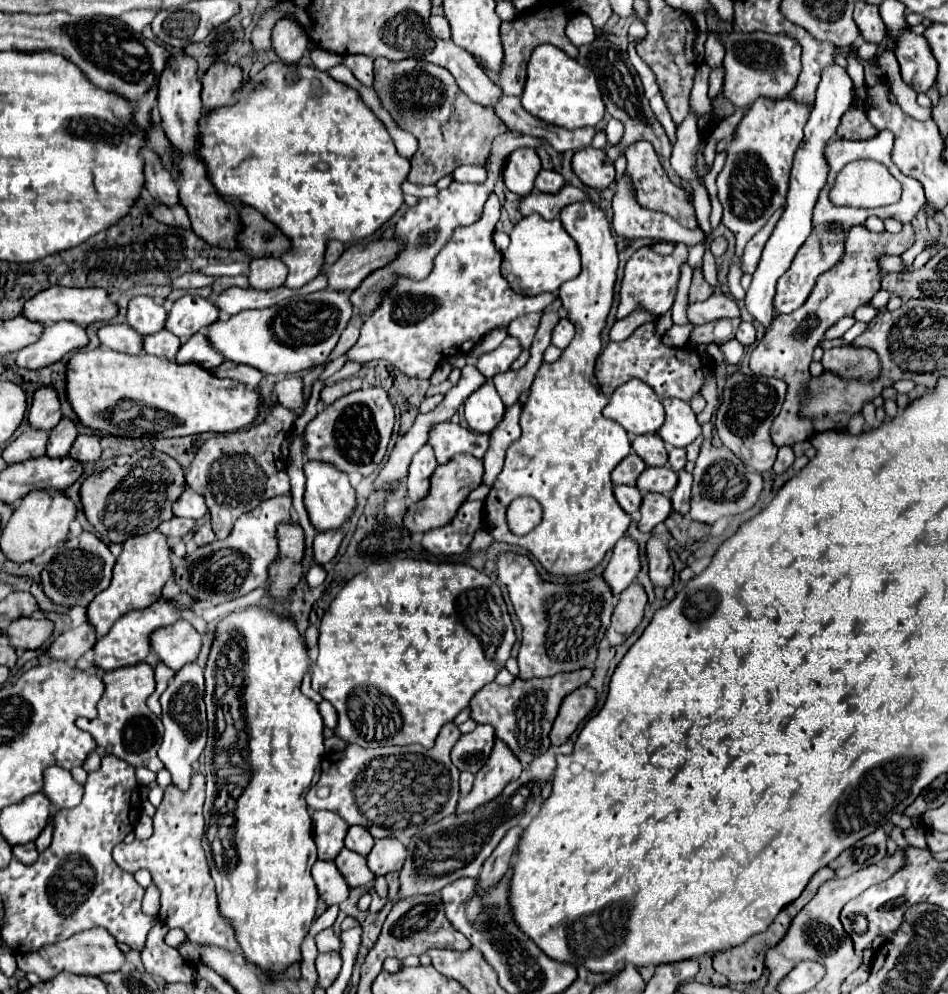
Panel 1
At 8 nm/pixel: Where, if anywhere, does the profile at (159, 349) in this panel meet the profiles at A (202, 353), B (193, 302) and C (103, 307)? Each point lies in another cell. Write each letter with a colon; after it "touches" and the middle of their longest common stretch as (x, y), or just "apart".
A: touches (178, 352)
B: touches (174, 334)
C: apart

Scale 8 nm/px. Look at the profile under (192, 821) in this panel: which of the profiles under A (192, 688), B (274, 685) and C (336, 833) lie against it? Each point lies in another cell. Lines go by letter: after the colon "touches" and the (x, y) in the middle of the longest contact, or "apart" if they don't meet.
A: touches (187, 789)
B: touches (217, 901)
C: apart

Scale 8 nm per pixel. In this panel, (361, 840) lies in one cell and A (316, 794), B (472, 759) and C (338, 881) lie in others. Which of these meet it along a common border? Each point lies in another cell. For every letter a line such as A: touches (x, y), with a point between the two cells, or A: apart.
A: touches (364, 828)
B: apart
C: apart

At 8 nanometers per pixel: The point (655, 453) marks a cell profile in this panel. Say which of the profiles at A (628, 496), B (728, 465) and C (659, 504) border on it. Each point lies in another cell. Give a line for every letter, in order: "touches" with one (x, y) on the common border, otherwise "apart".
A: apart
B: apart
C: apart

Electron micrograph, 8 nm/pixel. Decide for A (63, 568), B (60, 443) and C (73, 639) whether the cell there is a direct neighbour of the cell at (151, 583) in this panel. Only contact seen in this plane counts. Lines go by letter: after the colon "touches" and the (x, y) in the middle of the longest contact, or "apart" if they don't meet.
A: touches (109, 583)
B: apart
C: touches (93, 627)

